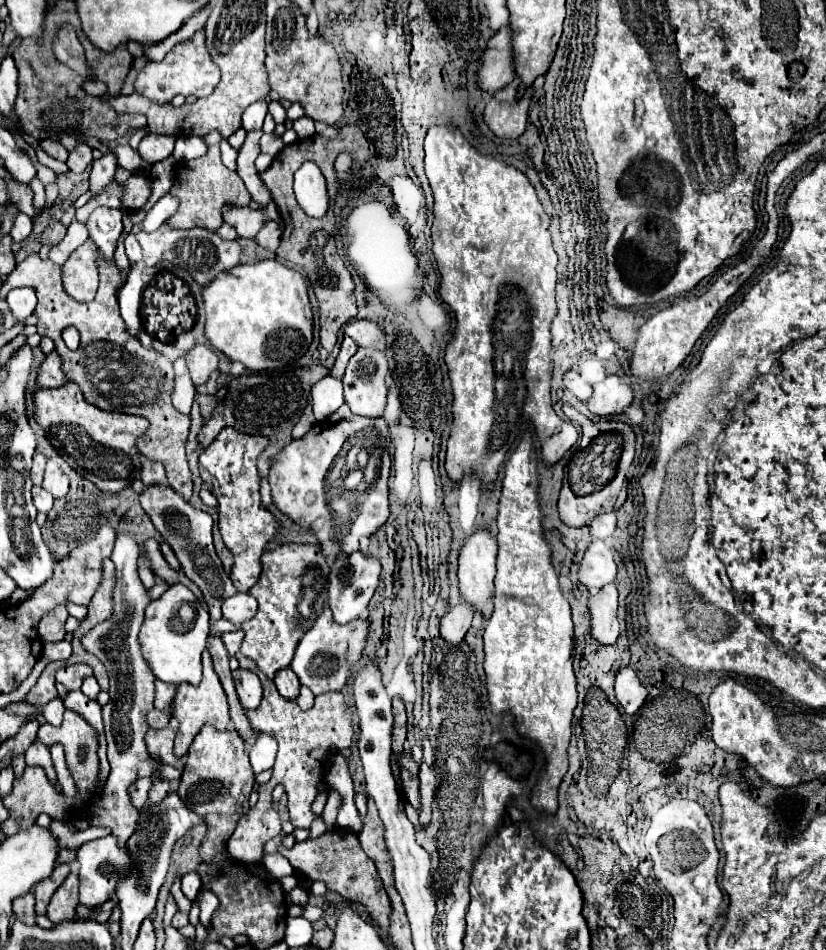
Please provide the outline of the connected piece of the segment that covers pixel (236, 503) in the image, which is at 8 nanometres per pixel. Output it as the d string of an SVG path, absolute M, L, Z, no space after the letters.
M224 428L216 440L204 448L204 452L198 458L200 474L204 484L210 488L210 492L218 498L220 516L218 516L218 528L222 532L222 538L230 552L234 554L234 566L230 572L230 578L238 592L248 592L258 576L260 576L260 556L266 552L266 544L274 538L278 522L276 518L262 506L260 502L260 476L256 468L258 454L268 446L268 440L262 436L250 436L236 432L234 428Z

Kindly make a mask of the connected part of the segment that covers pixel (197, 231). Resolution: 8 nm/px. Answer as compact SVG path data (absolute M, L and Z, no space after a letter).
M162 224L156 232L138 232L136 240L142 246L144 264L156 266L158 262L170 262L172 266L184 270L200 284L208 284L218 272L230 270L240 262L240 246L236 240L222 240L218 234L204 230L204 228L192 228L192 230L172 230L168 224Z

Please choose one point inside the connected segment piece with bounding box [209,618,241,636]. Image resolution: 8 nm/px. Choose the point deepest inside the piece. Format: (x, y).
(217, 628)

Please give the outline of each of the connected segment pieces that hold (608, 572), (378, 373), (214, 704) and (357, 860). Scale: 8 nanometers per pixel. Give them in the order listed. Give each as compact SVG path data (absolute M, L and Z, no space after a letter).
M594 540L588 546L578 568L578 578L586 588L592 588L592 590L598 590L600 586L614 582L616 562L604 540Z
M360 348L348 362L342 384L344 402L358 416L380 418L386 406L386 378L388 360L384 352Z
M204 650L202 654L202 682L198 686L190 686L190 684L180 684L176 688L176 698L172 700L172 716L178 718L180 726L178 726L178 734L176 734L176 742L174 742L174 754L178 758L182 758L194 736L198 734L198 730L204 726L204 724L210 724L214 726L216 730L228 730L230 728L230 716L228 716L228 702L226 702L226 694L222 690L222 684L212 668L212 658L210 654Z
M334 828L326 834L322 834L320 838L296 842L294 848L290 848L290 850L280 848L280 854L288 856L288 862L294 868L306 872L312 880L326 882L328 890L338 892L346 900L354 900L354 902L360 902L362 906L366 906L366 912L380 928L390 928L390 912L392 912L390 900L382 888L374 862L364 854L356 834Z

